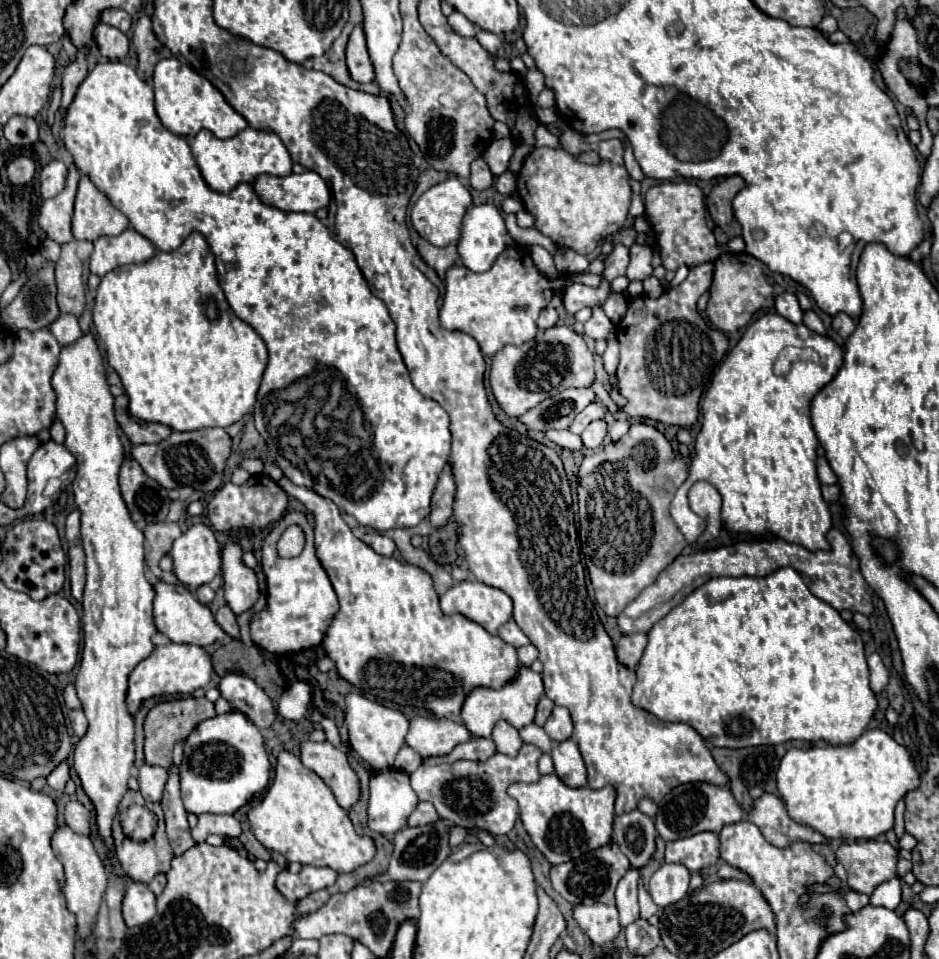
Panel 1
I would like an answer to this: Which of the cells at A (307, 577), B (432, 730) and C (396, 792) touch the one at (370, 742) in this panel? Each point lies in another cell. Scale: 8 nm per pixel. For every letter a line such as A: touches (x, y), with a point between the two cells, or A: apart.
A: apart
B: touches (406, 733)
C: touches (382, 771)

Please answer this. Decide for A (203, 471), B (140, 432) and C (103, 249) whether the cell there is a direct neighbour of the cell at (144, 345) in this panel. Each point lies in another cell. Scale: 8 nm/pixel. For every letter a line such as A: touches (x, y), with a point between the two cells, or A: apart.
A: touches (199, 429)
B: touches (142, 419)
C: touches (130, 263)

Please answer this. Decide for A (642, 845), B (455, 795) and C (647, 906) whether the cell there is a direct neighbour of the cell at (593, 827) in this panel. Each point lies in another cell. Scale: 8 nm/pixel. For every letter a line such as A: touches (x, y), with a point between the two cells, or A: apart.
A: touches (612, 827)
B: touches (514, 797)
C: apart

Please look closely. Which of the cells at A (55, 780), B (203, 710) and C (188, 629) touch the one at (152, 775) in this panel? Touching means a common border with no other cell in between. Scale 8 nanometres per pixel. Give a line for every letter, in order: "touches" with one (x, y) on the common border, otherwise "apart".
A: apart
B: touches (156, 764)
C: apart

